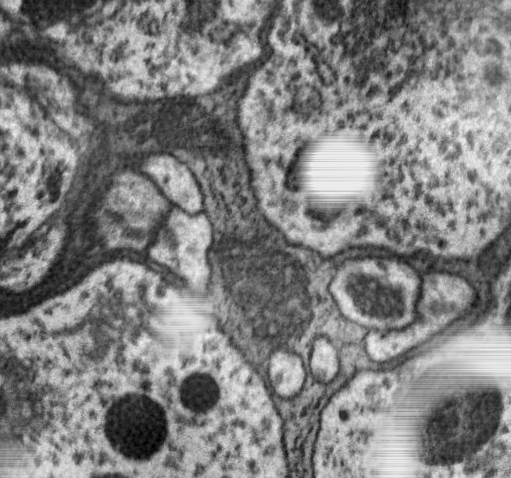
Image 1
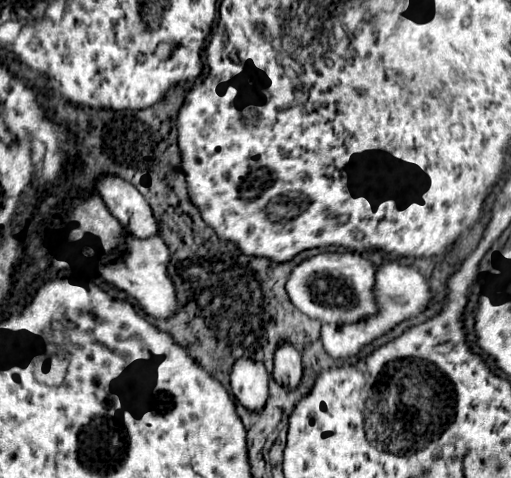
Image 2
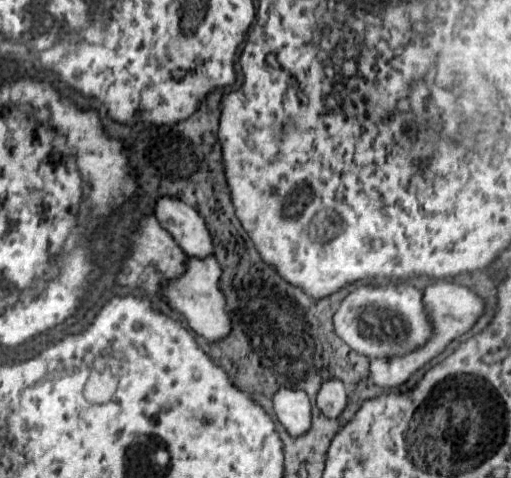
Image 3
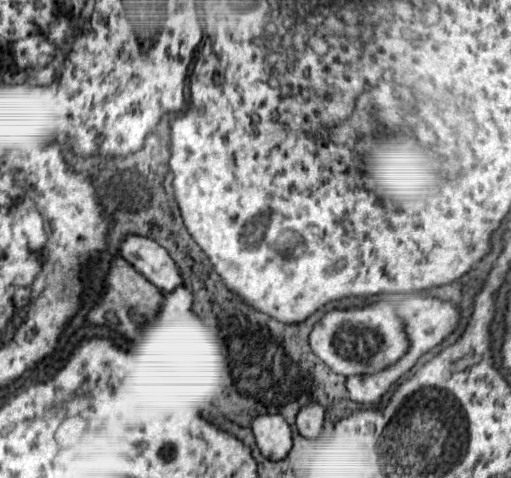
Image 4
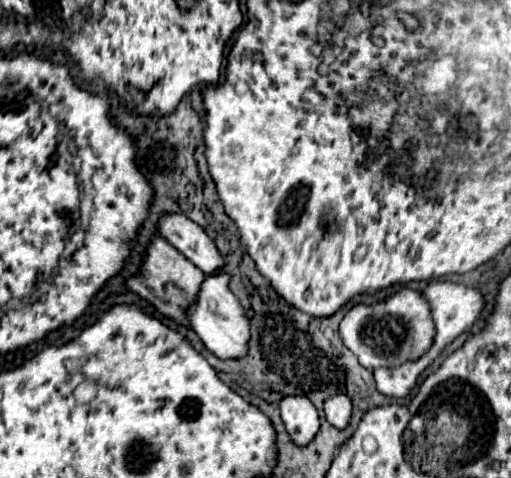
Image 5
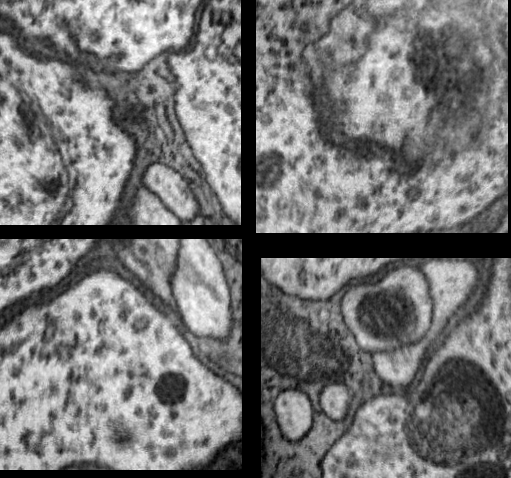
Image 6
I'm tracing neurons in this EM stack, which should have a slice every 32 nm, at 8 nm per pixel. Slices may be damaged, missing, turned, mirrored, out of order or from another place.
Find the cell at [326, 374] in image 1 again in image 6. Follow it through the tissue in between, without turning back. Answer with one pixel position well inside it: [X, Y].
[334, 398]

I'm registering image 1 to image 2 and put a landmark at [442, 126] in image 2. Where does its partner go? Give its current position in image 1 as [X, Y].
[486, 139]

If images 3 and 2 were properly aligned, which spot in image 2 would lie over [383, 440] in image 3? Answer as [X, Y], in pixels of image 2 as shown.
[343, 420]

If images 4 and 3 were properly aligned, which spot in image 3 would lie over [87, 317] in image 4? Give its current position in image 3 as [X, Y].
[121, 281]

